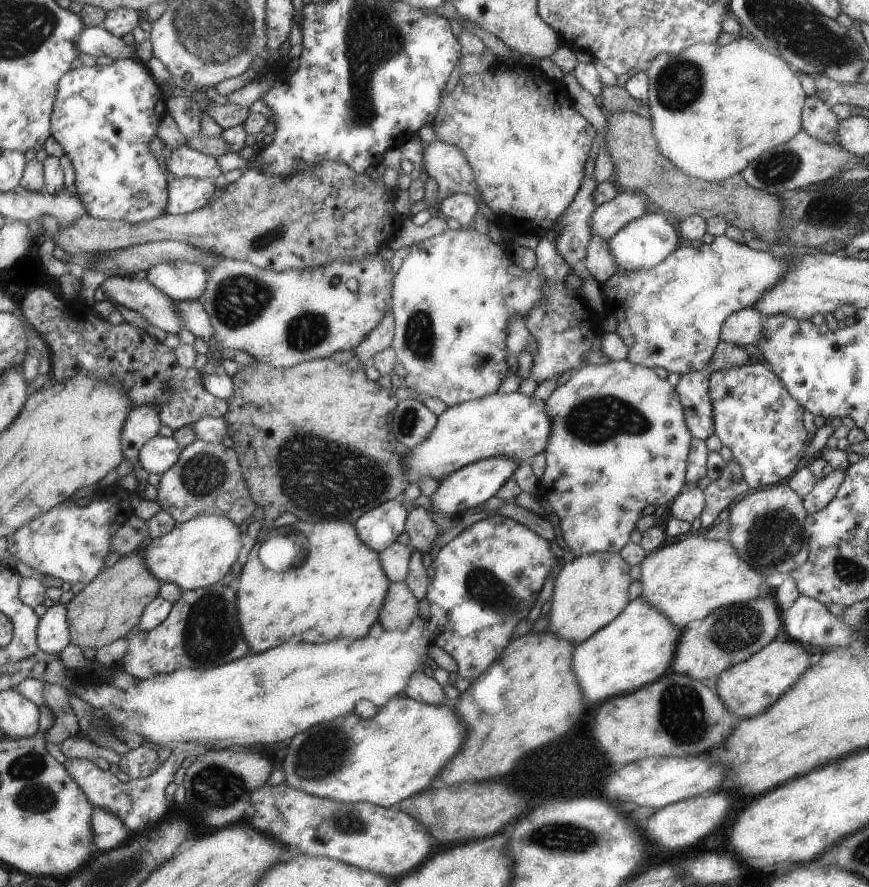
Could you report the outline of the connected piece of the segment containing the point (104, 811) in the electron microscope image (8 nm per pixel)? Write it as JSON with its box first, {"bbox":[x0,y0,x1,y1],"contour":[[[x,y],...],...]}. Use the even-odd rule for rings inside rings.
{"bbox":[93,807,134,853],"contour":[[[95,807],[93,827],[98,852],[105,853],[124,846],[134,836],[124,820],[107,808]]]}

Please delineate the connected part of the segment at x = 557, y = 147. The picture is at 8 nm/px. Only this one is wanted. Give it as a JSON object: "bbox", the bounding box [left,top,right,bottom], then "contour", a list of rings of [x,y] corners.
{"bbox":[432,62,596,235],"contour":[[[520,62],[502,73],[496,70],[497,65],[486,72],[461,76],[450,92],[444,91],[432,130],[438,141],[458,146],[464,152],[476,174],[480,200],[492,209],[498,224],[507,224],[514,234],[541,235],[556,227],[560,216],[576,200],[586,156],[596,134],[592,124],[568,104],[562,82],[544,78],[536,67],[520,68]]]}

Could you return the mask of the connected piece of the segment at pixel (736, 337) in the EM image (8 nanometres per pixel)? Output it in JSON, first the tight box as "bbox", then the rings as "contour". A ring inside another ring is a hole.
{"bbox":[720,307,766,347],"contour":[[[748,307],[736,312],[723,324],[720,333],[722,341],[743,347],[748,344],[757,346],[765,318],[766,316],[762,312],[758,312],[756,308]]]}

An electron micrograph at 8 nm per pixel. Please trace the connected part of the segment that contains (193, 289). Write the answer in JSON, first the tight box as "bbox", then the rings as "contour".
{"bbox":[145,261,207,301],"contour":[[[188,261],[157,264],[147,270],[145,278],[174,301],[201,300],[207,288],[205,268]]]}

